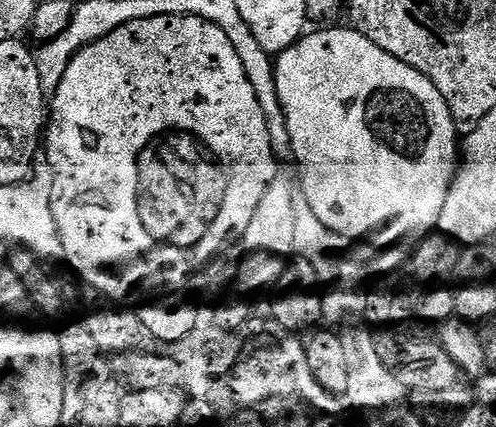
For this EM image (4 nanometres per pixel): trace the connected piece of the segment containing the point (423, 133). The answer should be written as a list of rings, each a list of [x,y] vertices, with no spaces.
[[[323,27],[320,33],[308,32],[300,37],[293,47],[289,47],[284,53],[278,54],[275,61],[275,82],[277,83],[277,95],[281,99],[281,107],[285,111],[285,123],[289,127],[289,139],[293,143],[294,164],[299,165],[298,184],[301,186],[301,197],[311,208],[310,212],[325,227],[329,227],[342,237],[355,243],[366,243],[376,247],[395,247],[399,241],[407,241],[410,237],[422,238],[430,234],[436,228],[441,219],[441,213],[445,211],[447,196],[451,190],[451,184],[455,178],[455,170],[461,160],[461,141],[455,138],[457,126],[441,91],[433,87],[421,71],[401,63],[393,55],[381,51],[377,43],[373,43],[365,34],[354,27],[347,29],[331,29],[335,27]]]

